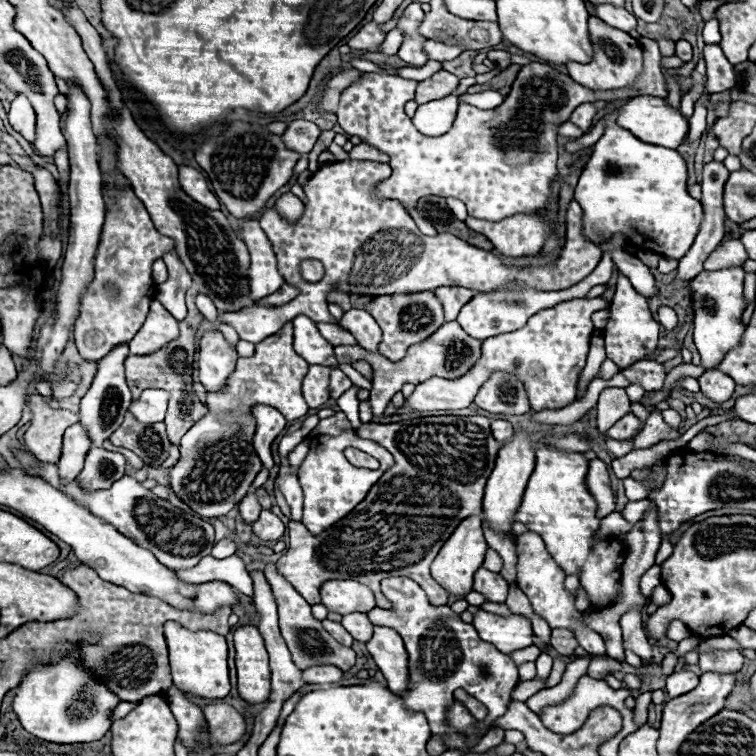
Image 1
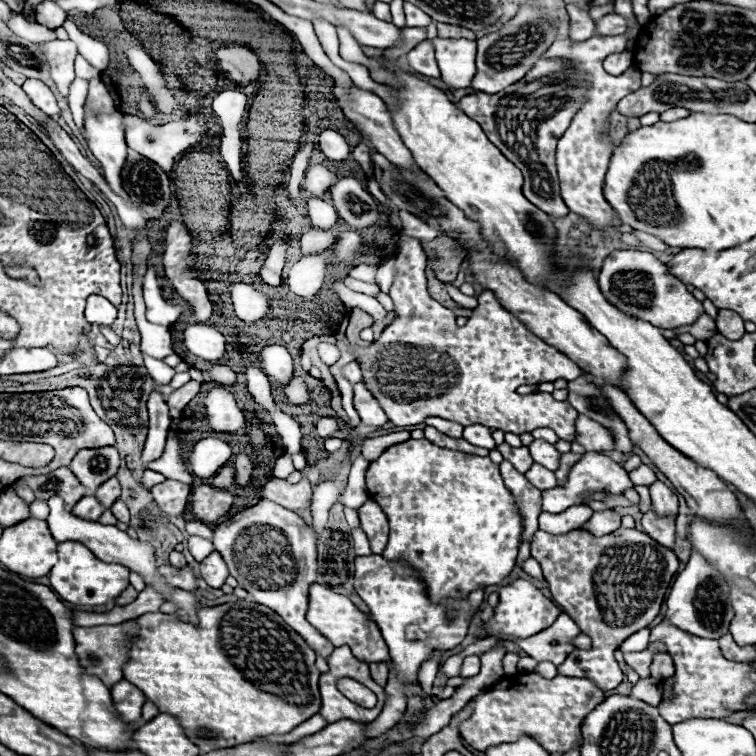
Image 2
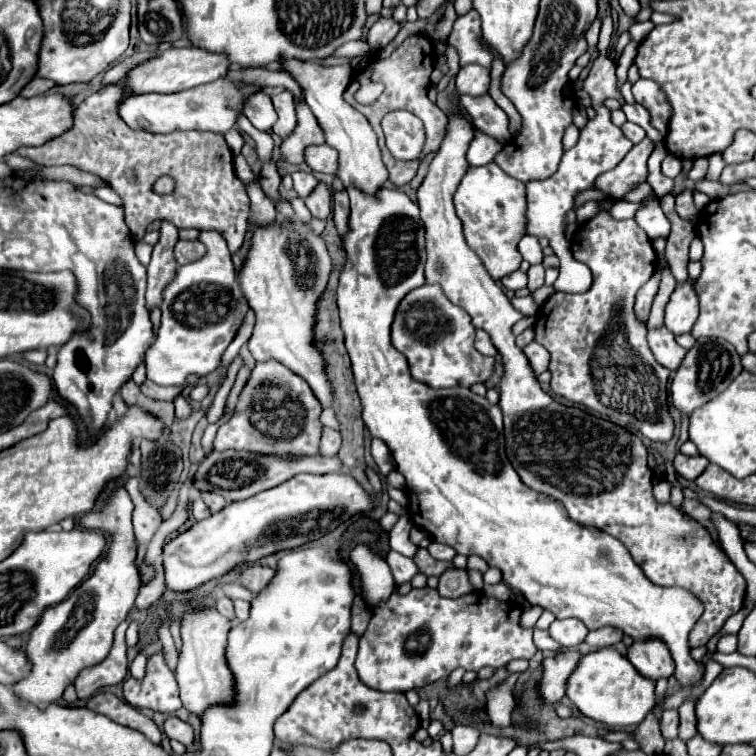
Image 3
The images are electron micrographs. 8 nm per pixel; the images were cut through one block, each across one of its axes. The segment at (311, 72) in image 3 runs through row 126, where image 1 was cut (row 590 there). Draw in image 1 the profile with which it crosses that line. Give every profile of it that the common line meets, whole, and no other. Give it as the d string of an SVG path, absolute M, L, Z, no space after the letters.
M328 580L322 584L322 604L336 614L370 612L374 604L374 592L356 580Z

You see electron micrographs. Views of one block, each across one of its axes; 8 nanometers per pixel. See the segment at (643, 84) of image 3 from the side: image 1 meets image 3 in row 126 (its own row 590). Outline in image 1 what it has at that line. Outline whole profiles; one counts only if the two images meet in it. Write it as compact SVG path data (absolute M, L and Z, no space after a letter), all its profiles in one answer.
M660 585L656 587L656 590L654 590L654 594L652 594L650 602L656 602L657 607L662 607L668 604L671 598L672 596L670 592L663 585Z

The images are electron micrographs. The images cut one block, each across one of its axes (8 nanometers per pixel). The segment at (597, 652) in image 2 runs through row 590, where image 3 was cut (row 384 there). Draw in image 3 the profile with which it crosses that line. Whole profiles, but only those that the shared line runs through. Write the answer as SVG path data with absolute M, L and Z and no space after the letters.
M598 212L588 222L578 224L570 244L572 256L578 262L588 264L588 268L592 270L594 284L586 294L554 292L550 300L536 312L536 340L552 356L550 386L558 396L606 414L608 420L634 434L642 434L652 442L668 442L674 434L674 422L668 414L666 392L670 372L654 360L646 342L646 326L634 318L634 296L656 270L656 252L634 218L614 220L608 212Z

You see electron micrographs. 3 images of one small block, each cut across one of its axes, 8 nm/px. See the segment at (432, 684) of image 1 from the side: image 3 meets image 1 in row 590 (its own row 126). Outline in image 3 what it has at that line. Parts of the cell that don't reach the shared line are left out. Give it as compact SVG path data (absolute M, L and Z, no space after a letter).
M390 112L382 120L386 146L396 160L418 160L426 142L424 124L410 112Z

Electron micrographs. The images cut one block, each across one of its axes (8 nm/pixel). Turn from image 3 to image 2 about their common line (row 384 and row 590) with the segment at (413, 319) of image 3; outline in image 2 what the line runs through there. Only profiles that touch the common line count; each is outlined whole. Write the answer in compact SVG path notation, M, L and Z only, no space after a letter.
M426 438L406 440L390 446L382 456L370 462L366 470L366 486L370 498L380 504L390 520L390 540L382 556L386 560L406 560L426 582L432 602L442 598L458 598L460 592L470 594L478 586L498 584L506 578L518 556L522 536L522 516L516 498L504 486L504 480L488 456L476 458L458 450L438 448Z

